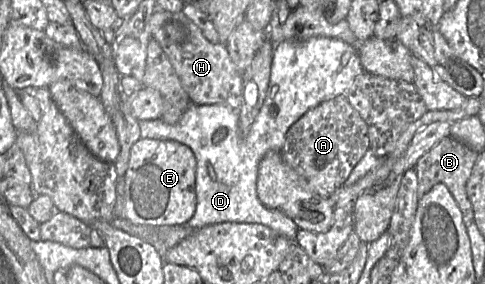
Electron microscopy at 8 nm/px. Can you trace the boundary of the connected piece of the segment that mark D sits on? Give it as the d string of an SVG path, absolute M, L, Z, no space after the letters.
M311 37L304 41L286 40L274 45L266 96L247 136L240 135L239 113L229 105L190 104L180 121L173 125L160 118L139 121L141 138L177 141L188 146L195 155L197 206L186 226L197 230L224 222L255 223L296 241L299 227L295 222L282 211L265 207L258 198L259 163L269 151L281 151L287 131L307 111L339 95L346 96L354 79L364 71L357 49L343 40L327 37Z

